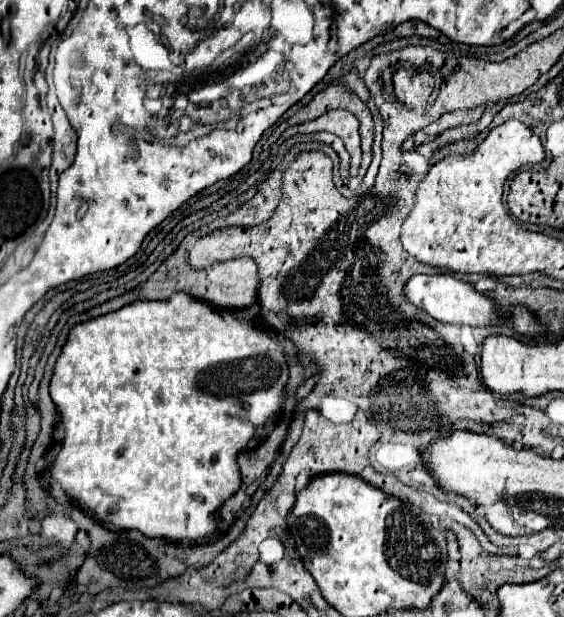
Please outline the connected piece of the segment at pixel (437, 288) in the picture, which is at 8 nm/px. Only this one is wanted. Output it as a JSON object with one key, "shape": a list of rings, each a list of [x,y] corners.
{"shape":[[[415,274],[403,284],[403,298],[413,306],[425,310],[439,322],[449,322],[457,326],[489,326],[497,318],[497,310],[493,302],[483,294],[477,292],[471,284],[457,280],[449,274],[429,276],[429,274]]]}

